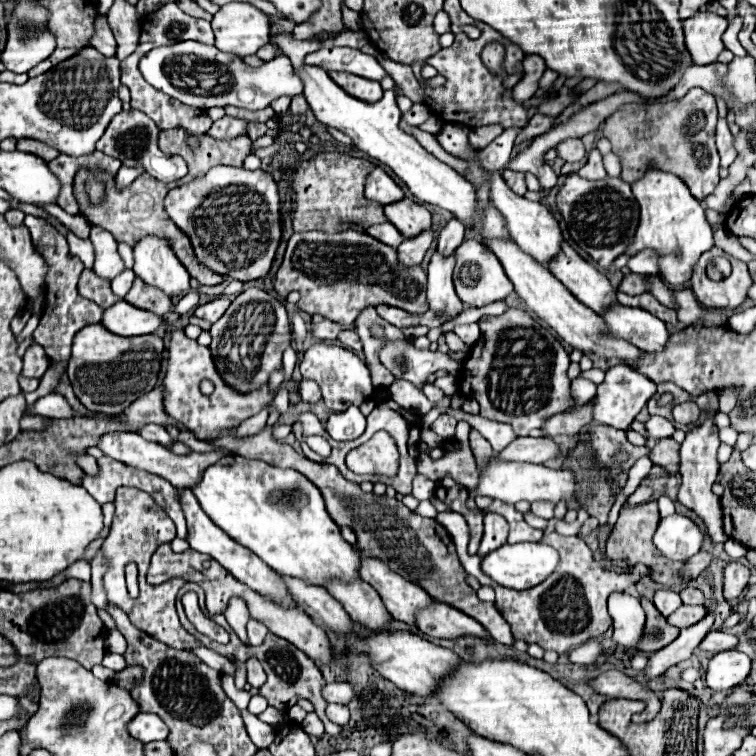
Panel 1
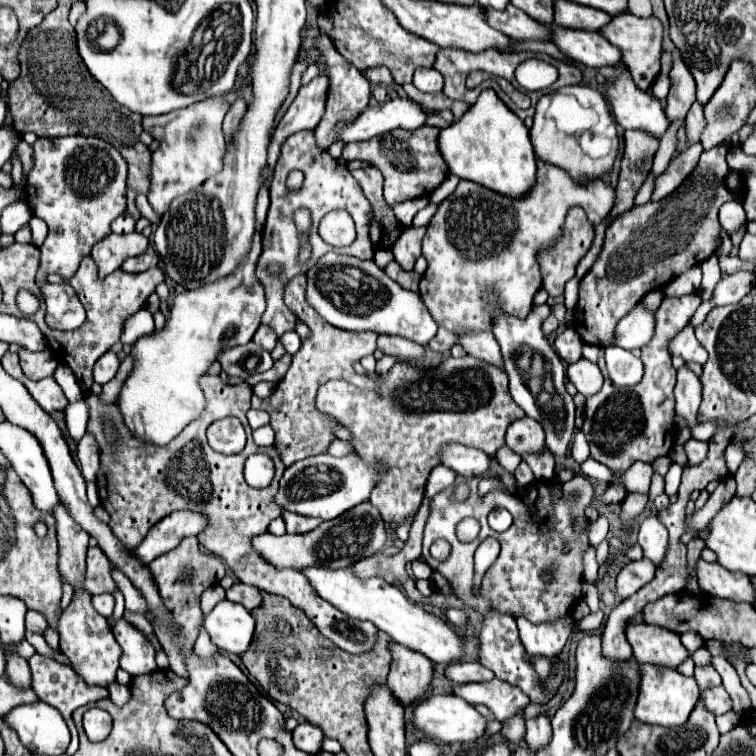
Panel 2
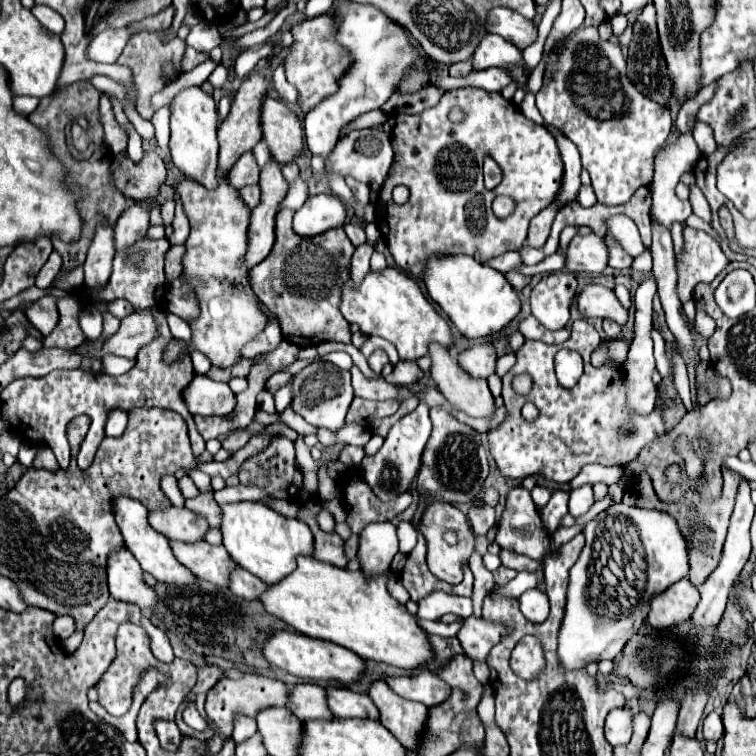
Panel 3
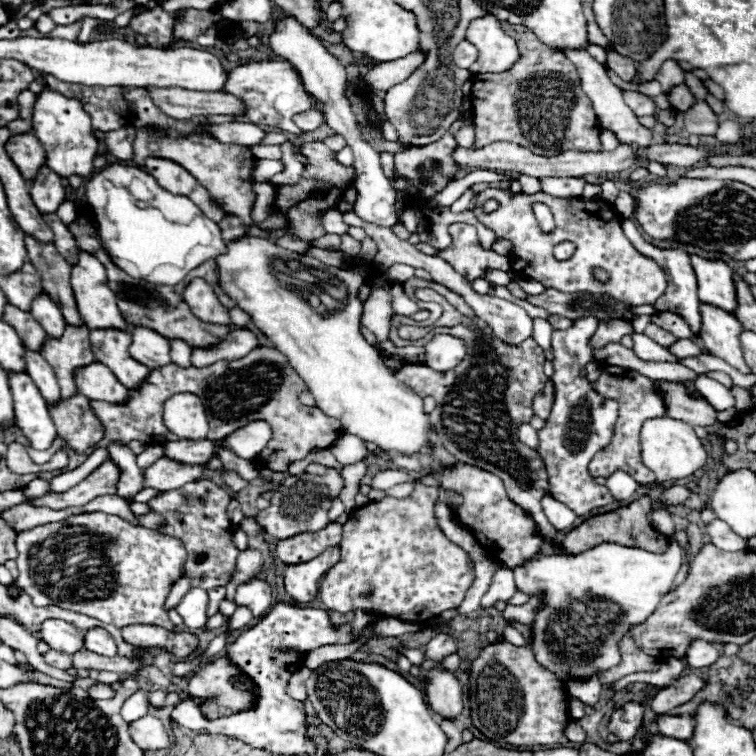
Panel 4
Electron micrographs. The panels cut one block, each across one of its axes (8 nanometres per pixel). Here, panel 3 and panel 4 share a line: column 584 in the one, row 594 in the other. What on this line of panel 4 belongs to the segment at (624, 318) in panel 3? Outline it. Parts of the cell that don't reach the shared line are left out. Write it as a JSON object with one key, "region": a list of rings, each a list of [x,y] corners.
{"region":[[[328,546],[324,554],[312,558],[312,562],[304,562],[300,566],[286,566],[284,570],[284,586],[286,594],[296,602],[308,604],[318,596],[320,578],[340,560],[340,548]]]}

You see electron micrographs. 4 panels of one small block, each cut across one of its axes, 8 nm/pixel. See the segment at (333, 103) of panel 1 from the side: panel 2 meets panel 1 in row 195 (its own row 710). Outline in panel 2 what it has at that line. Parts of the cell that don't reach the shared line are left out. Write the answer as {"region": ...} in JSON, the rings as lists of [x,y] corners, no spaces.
{"region":[[[432,694],[430,698],[418,700],[414,704],[414,726],[424,738],[436,744],[472,744],[482,738],[486,728],[486,718],[482,718],[474,706],[452,694]]]}

